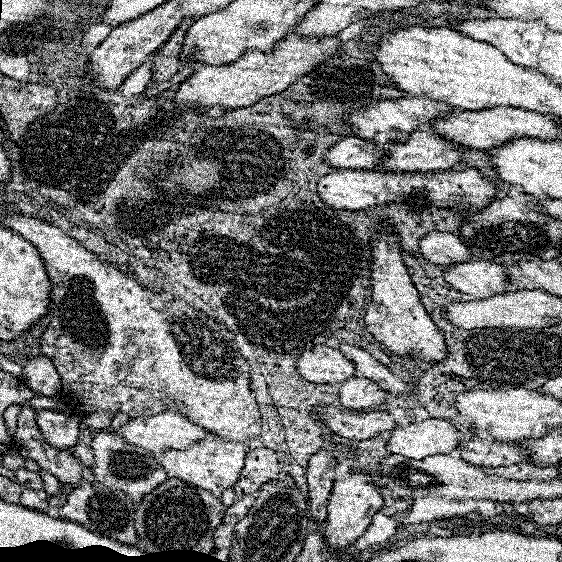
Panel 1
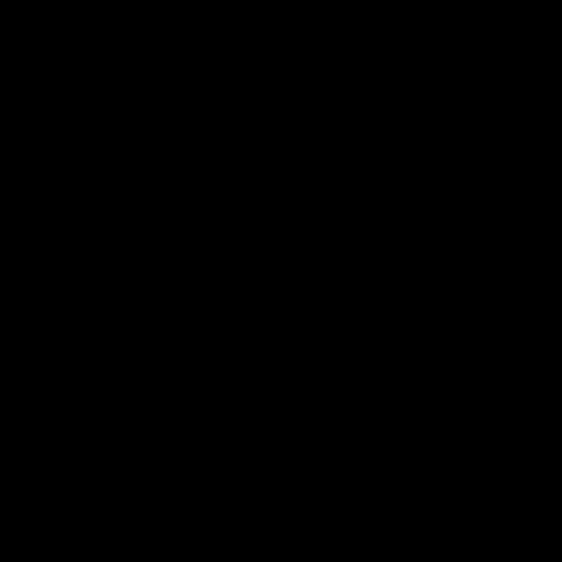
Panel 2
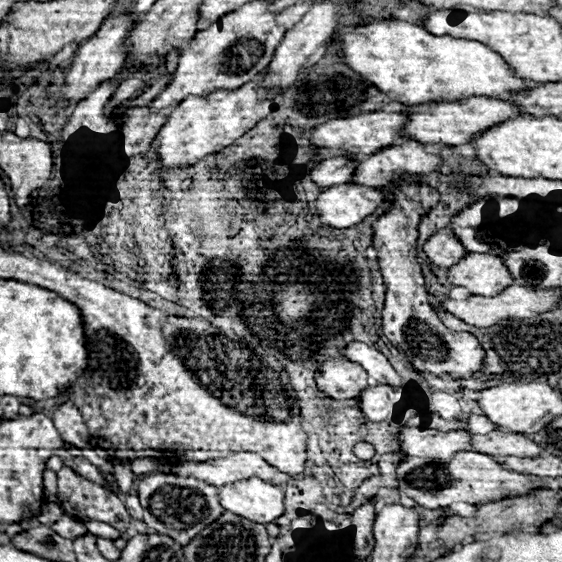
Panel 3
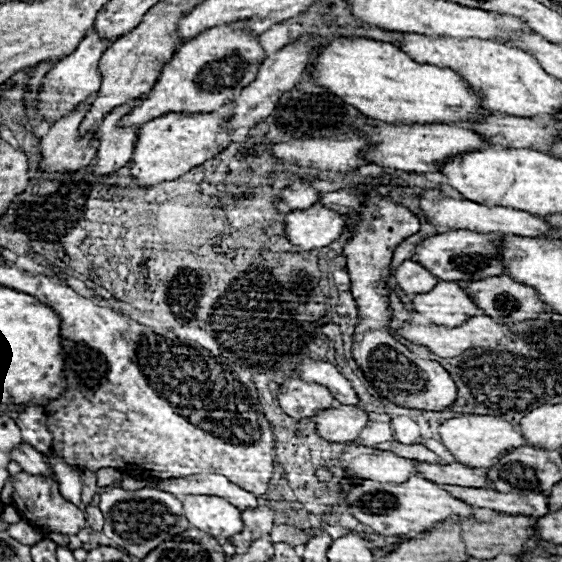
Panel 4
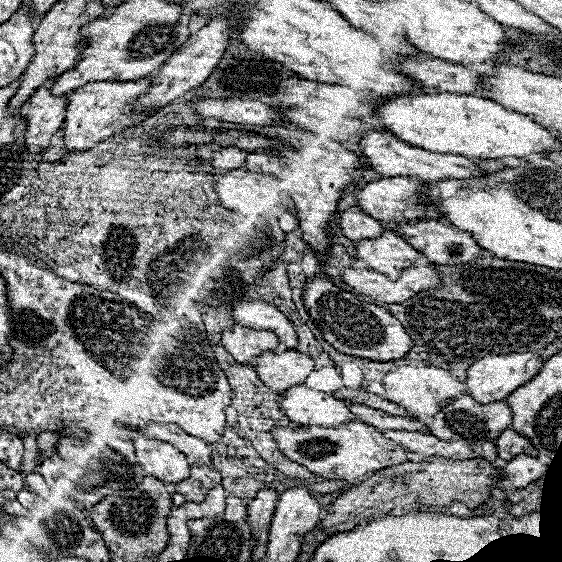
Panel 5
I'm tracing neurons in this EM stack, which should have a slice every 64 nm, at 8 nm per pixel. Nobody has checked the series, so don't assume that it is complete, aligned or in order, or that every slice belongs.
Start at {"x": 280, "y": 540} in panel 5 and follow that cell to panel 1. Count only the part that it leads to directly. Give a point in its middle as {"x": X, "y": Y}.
{"x": 354, "y": 500}

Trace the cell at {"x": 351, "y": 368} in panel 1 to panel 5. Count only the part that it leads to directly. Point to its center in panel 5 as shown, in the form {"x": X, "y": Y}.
{"x": 246, "y": 345}

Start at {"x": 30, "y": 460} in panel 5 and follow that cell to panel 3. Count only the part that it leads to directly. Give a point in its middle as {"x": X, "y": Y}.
{"x": 124, "y": 474}

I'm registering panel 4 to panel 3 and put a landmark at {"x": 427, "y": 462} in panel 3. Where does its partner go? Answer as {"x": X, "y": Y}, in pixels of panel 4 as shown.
{"x": 388, "y": 488}

